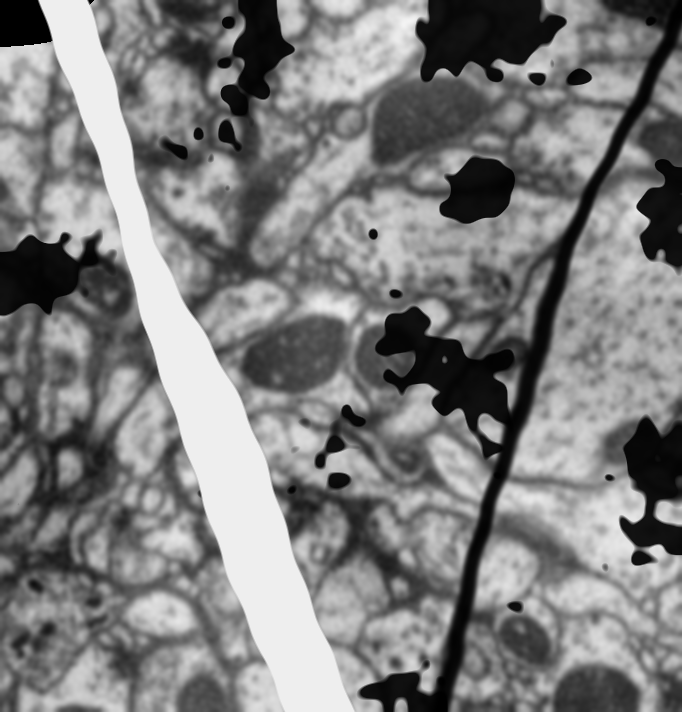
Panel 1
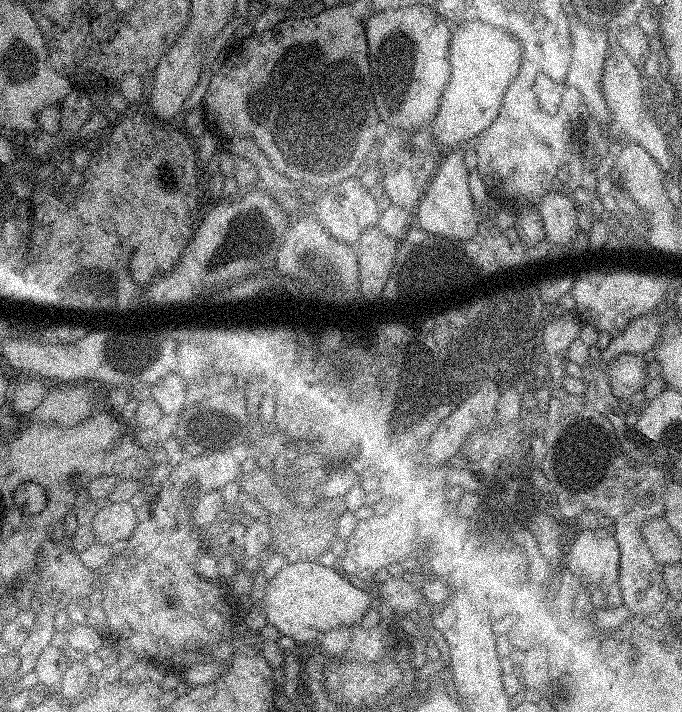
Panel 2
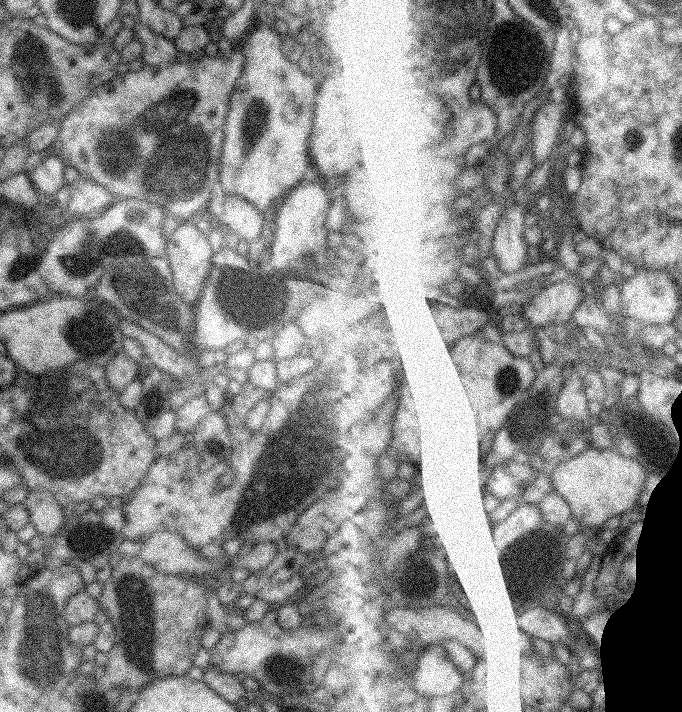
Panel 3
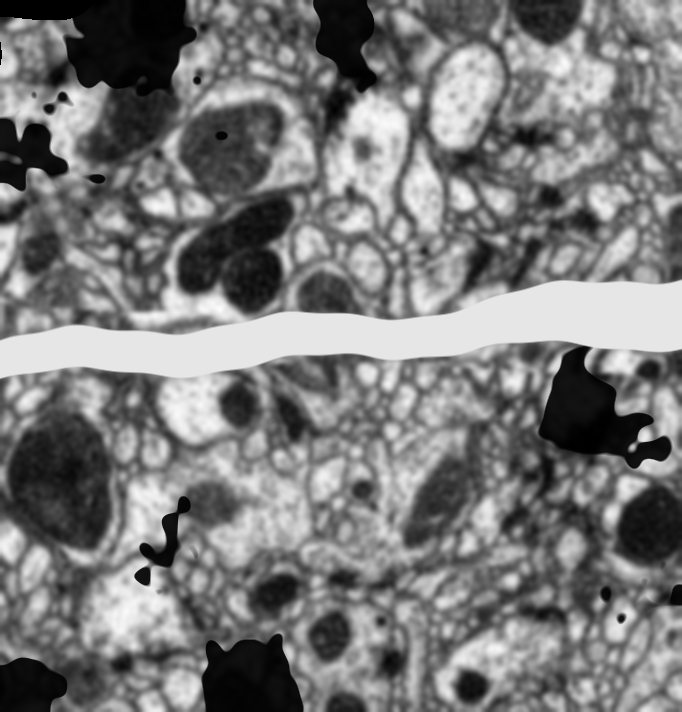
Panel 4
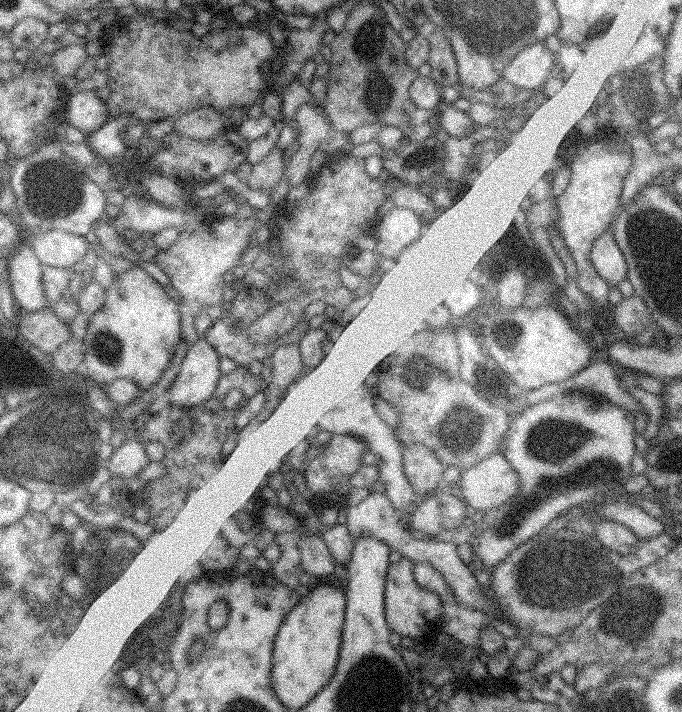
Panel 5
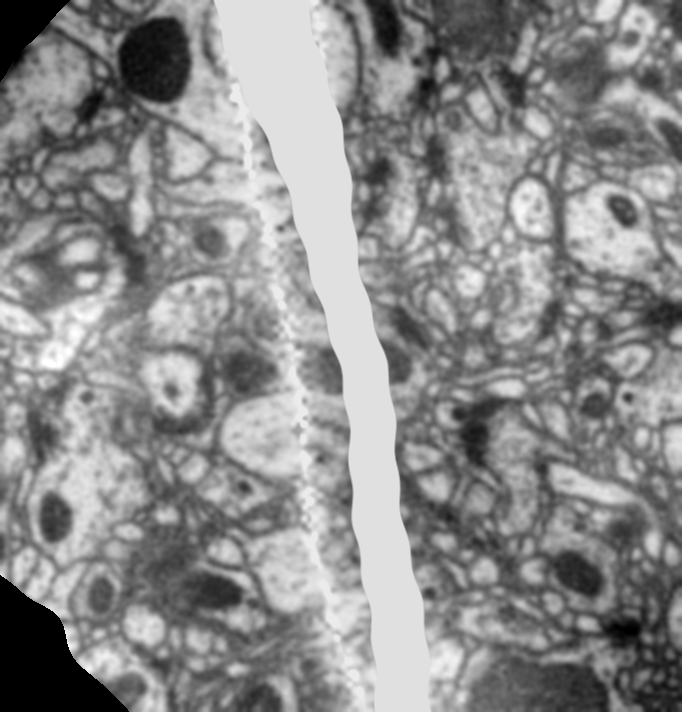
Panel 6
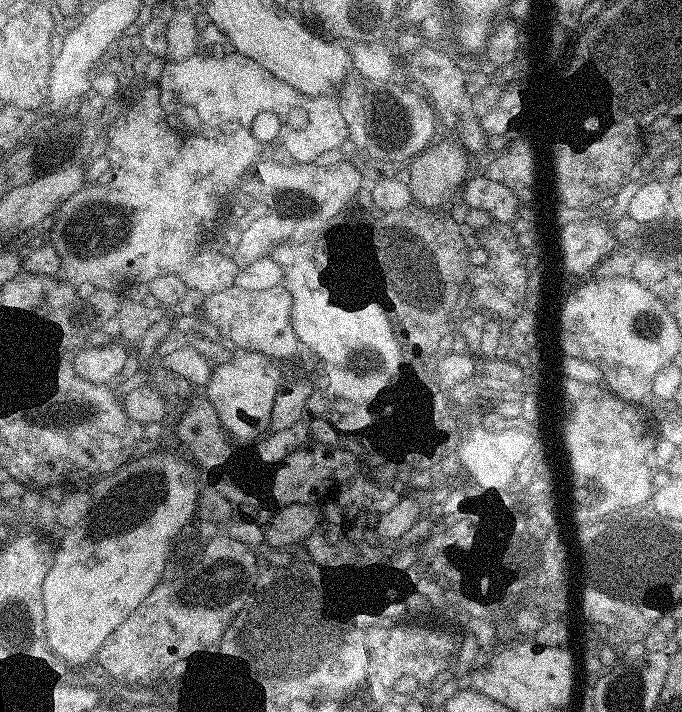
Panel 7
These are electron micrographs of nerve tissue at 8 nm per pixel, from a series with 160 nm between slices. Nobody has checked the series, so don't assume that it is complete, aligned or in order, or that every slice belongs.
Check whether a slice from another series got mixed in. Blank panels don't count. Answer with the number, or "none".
1

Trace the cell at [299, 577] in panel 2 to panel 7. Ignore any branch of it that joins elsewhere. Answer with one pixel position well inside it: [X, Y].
[534, 682]

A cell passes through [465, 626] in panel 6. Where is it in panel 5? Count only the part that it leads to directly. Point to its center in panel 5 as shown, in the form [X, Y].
[444, 69]

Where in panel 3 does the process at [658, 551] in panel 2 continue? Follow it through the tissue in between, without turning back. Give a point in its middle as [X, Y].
[425, 627]

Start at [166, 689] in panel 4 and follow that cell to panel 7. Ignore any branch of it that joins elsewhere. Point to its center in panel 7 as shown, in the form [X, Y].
[294, 524]

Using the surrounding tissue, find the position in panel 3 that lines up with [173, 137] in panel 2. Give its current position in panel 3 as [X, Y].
[27, 174]

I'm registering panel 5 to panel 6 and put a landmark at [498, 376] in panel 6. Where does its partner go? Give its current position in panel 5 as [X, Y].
[309, 267]

